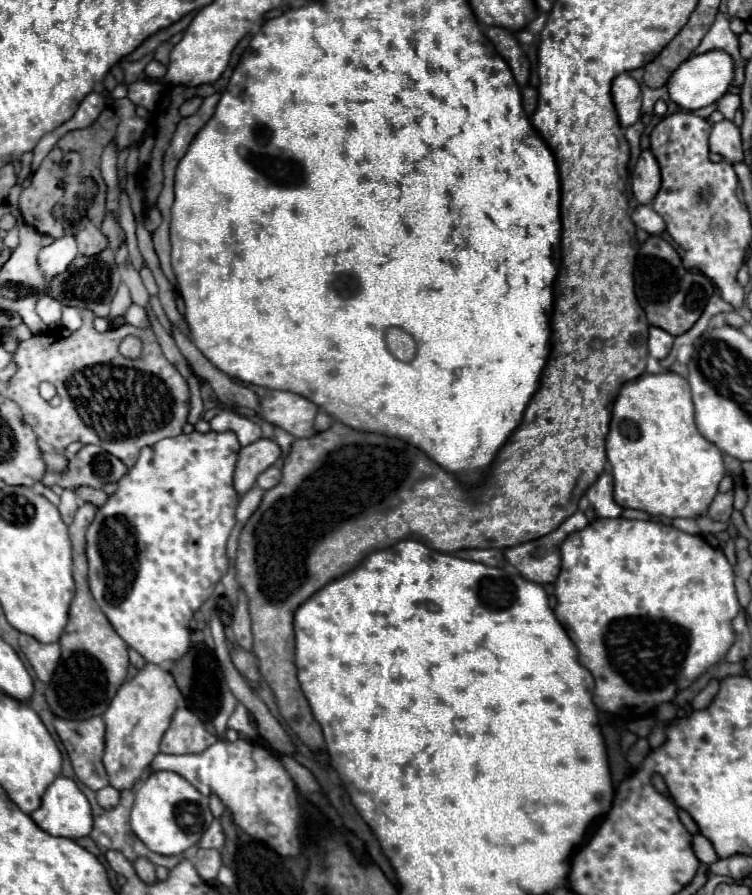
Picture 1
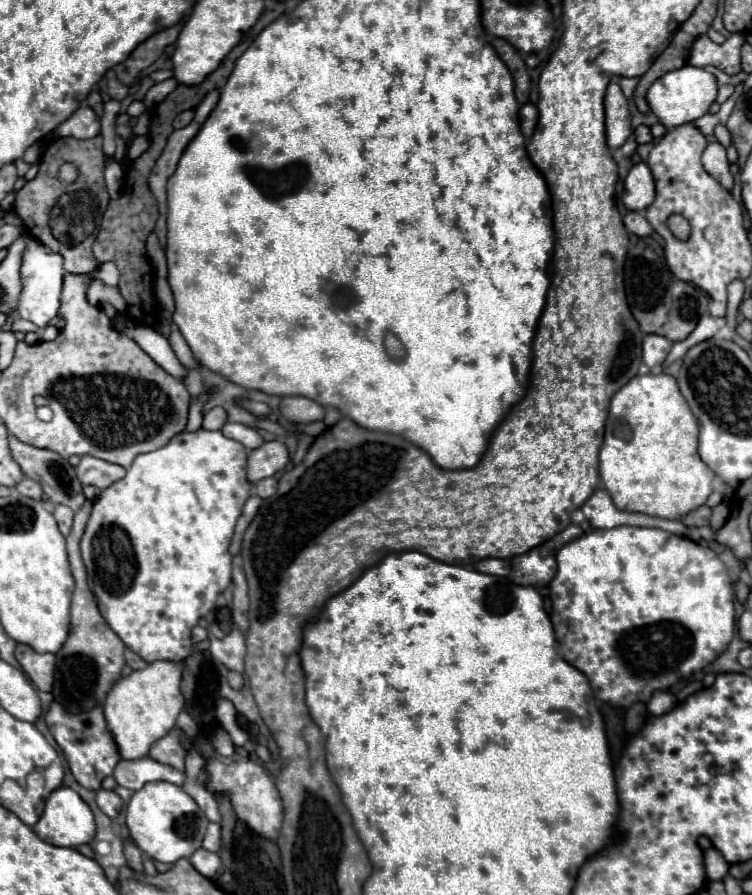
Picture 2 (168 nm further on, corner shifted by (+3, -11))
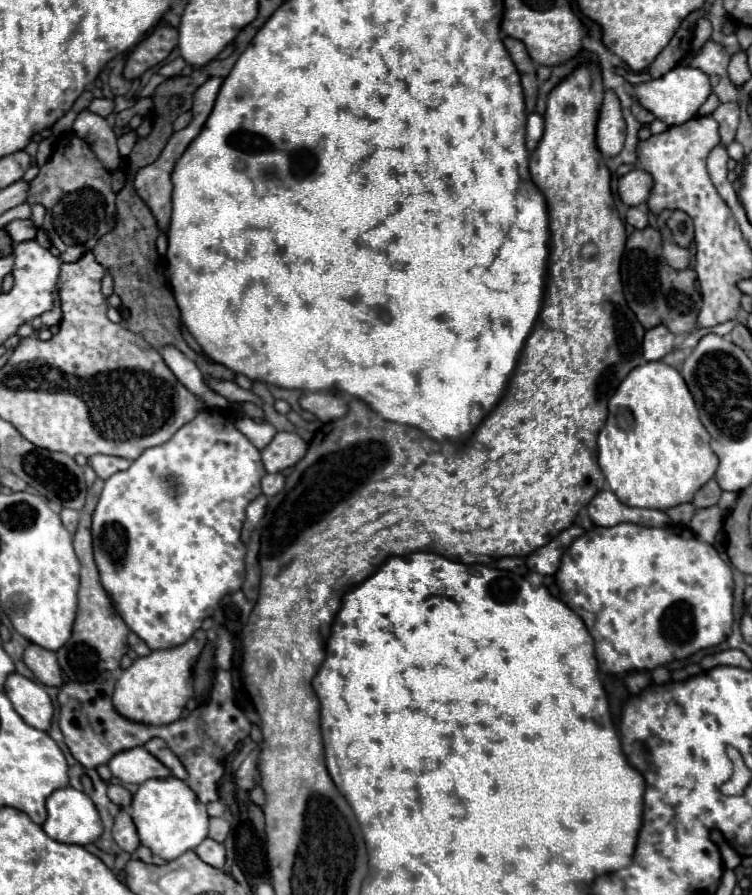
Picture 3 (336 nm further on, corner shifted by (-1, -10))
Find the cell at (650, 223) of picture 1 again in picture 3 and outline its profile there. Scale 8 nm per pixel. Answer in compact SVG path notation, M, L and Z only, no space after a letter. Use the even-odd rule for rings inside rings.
M629 208L627 210L627 222L641 230L641 228L647 226L647 214L641 208Z

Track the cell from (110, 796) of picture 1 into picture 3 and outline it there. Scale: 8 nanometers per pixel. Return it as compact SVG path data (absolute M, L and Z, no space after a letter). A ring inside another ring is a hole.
M109 784L109 792L107 796L121 808L127 808L131 804L131 792L125 788L125 786L119 786L119 784Z

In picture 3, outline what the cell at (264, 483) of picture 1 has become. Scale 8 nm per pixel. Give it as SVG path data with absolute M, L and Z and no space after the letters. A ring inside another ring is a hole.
M265 474L261 478L261 490L265 496L275 496L277 492L283 490L283 484L285 484L285 476L283 474Z

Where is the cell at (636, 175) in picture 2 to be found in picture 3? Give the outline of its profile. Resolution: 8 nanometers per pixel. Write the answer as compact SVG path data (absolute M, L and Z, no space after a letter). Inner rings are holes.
M631 170L619 178L619 198L625 206L639 206L647 202L651 192L651 176L645 170Z

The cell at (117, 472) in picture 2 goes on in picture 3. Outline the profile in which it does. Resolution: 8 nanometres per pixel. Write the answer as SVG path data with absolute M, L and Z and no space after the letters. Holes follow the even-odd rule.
M95 454L89 458L93 470L97 472L99 478L107 480L109 476L113 476L115 472L127 470L131 466L131 462L127 458L119 458L119 456L105 456L105 454Z

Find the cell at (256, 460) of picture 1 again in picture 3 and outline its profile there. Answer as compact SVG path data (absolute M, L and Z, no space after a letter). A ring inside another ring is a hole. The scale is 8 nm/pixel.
M277 432L271 444L261 452L267 472L281 472L295 466L307 452L307 442L297 432Z

